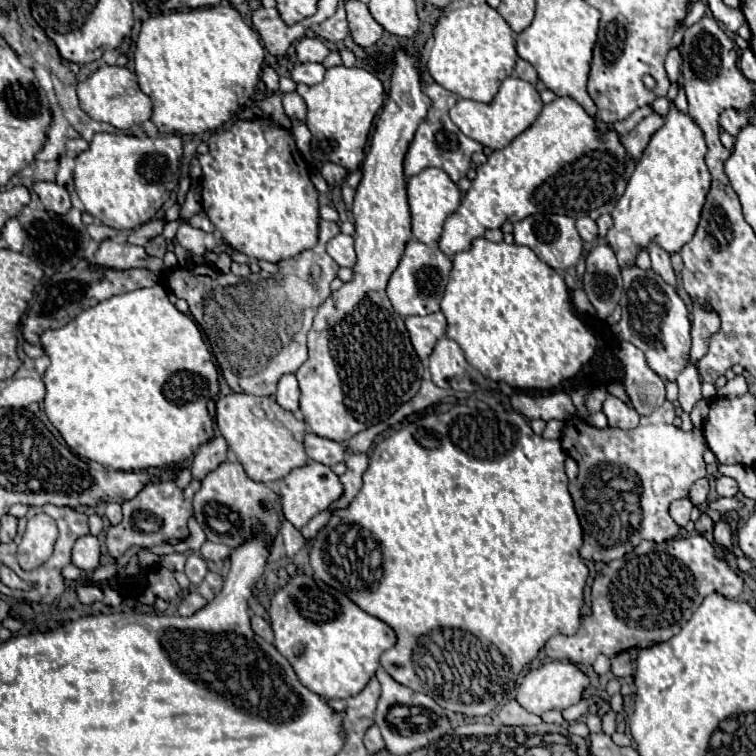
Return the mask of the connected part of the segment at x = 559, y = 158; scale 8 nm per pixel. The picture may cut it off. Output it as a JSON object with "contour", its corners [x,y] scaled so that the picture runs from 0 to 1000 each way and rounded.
{"contour":[[[737,128],[734,134],[724,136],[697,173],[681,181],[668,197],[652,200],[644,208],[644,216],[631,221],[631,234],[623,242],[623,250],[615,255],[604,284],[599,282],[589,292],[581,329],[599,340],[602,335],[620,329],[623,316],[639,313],[642,303],[660,303],[668,292],[684,295],[705,282],[737,282],[758,290],[766,290],[769,284],[790,290],[792,282],[808,282],[829,247],[829,200],[813,171],[792,173],[787,163],[790,155],[779,152],[758,128]]]}

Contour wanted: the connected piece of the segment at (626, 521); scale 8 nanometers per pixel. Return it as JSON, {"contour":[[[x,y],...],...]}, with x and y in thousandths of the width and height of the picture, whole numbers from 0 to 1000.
{"contour":[[[880,530],[864,549],[848,552],[848,560],[837,570],[800,565],[790,567],[771,557],[769,552],[755,552],[747,557],[747,567],[742,573],[742,591],[753,604],[758,604],[766,615],[766,631],[753,639],[753,652],[761,665],[761,676],[771,694],[771,724],[769,737],[784,742],[811,742],[821,739],[827,731],[837,729],[845,716],[882,716],[898,705],[898,697],[885,681],[885,668],[893,660],[909,657],[911,644],[933,631],[933,610],[930,599],[935,597],[935,586],[930,573],[925,570],[903,570],[893,560],[893,541],[888,530]]]}

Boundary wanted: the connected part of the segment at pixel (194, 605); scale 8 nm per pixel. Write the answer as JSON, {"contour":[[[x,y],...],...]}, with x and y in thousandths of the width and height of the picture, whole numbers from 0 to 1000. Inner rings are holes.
{"contour":[[[253,782],[250,787],[245,787],[234,803],[237,813],[255,813],[258,808],[263,808],[266,803],[271,803],[274,795],[261,784],[261,782]]]}

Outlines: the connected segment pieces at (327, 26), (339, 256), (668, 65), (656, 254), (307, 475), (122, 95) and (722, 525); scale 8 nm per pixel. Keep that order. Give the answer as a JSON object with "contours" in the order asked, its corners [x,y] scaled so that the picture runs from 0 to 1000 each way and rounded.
{"contours":[[[[448,1],[448,12],[446,12],[446,17],[440,22],[435,22],[427,30],[419,33],[417,44],[425,52],[433,52],[438,57],[454,54],[462,46],[462,30],[459,30],[459,22],[456,22],[456,4],[454,1]]],[[[448,308],[446,313],[440,313],[433,321],[433,335],[451,353],[467,353],[467,348],[472,348],[472,337],[470,337],[470,329],[467,329],[467,313],[464,311]]],[[[890,62],[880,78],[880,91],[882,91],[882,99],[888,104],[888,115],[885,115],[885,123],[882,128],[893,128],[896,126],[896,104],[898,104],[898,86],[901,86],[901,75],[898,75],[898,67],[896,62]]],[[[858,327],[858,337],[861,337],[861,348],[864,348],[866,361],[872,361],[882,374],[896,377],[896,366],[890,361],[885,335],[882,332],[874,332],[874,327]]],[[[409,610],[403,618],[388,620],[377,634],[372,634],[369,652],[372,652],[372,671],[377,679],[377,687],[390,700],[398,700],[419,679],[430,676],[440,663],[446,663],[454,655],[454,642],[435,618],[430,618],[427,612],[419,612],[419,610]]],[[[136,86],[123,99],[102,112],[102,126],[107,134],[107,144],[126,160],[139,160],[160,173],[173,171],[181,163],[192,163],[200,155],[200,134],[184,118],[179,97],[168,89],[155,86]]],[[[948,689],[948,692],[946,692],[946,702],[943,702],[943,708],[946,708],[946,716],[948,716],[951,721],[956,721],[959,726],[970,721],[970,713],[967,713],[970,705],[967,705],[964,692],[959,692],[959,689]]]]}

